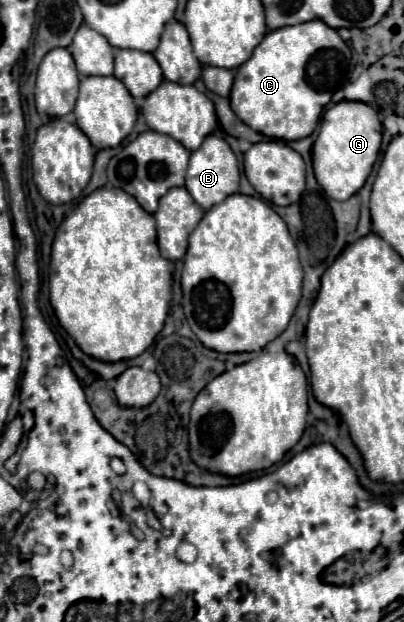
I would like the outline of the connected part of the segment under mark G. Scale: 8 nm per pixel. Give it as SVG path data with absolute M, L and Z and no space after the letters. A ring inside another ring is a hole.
M338 102L328 108L320 122L320 134L312 146L314 174L320 189L333 200L348 200L366 182L380 153L382 124L376 110L364 102Z

